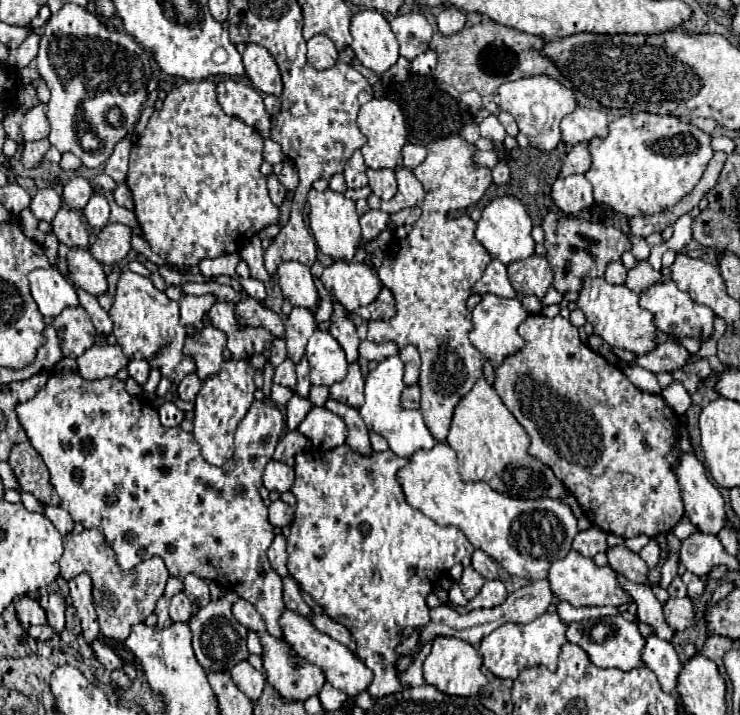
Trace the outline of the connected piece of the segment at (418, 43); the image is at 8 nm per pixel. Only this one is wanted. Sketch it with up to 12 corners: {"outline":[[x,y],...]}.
{"outline":[[422,13],[390,19],[400,55],[428,51],[432,25]]}

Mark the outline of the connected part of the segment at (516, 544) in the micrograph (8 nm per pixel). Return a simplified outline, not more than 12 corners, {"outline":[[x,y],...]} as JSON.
{"outline":[[438,443],[398,473],[406,501],[510,575],[546,579],[576,517],[558,499],[464,483]]}

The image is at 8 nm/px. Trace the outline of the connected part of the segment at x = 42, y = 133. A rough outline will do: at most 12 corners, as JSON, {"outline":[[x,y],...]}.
{"outline":[[46,105],[28,111],[28,141],[48,137]]}

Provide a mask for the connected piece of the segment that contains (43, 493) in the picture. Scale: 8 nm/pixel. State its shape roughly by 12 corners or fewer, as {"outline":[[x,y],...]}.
{"outline":[[30,441],[12,447],[8,465],[20,491],[60,505],[40,453]]}

